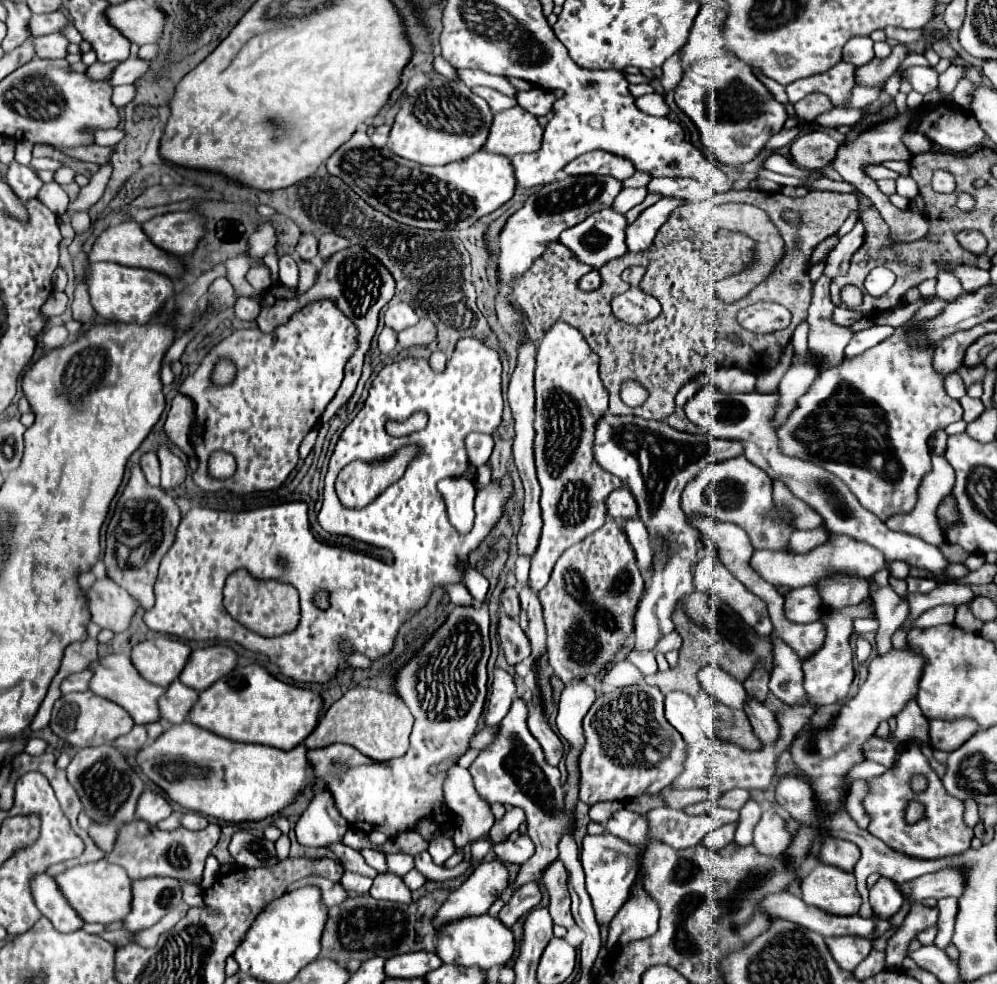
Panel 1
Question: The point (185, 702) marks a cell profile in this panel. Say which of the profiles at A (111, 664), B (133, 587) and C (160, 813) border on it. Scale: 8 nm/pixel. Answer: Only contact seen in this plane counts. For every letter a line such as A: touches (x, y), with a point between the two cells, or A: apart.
A: touches (157, 704)
B: apart
C: apart

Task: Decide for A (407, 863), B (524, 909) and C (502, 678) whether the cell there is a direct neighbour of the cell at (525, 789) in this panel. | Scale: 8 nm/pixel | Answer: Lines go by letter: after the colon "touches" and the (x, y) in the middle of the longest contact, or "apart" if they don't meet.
A: apart
B: touches (513, 896)
C: touches (509, 710)

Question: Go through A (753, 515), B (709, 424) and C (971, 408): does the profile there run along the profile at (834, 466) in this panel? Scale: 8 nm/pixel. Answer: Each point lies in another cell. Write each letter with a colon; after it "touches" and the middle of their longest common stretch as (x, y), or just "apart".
A: apart
B: touches (828, 472)
C: touches (962, 408)

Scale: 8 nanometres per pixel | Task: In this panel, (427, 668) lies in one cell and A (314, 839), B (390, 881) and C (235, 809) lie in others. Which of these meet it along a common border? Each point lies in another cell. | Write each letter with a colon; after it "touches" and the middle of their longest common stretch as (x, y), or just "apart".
A: touches (335, 806)
B: apart
C: touches (309, 763)

